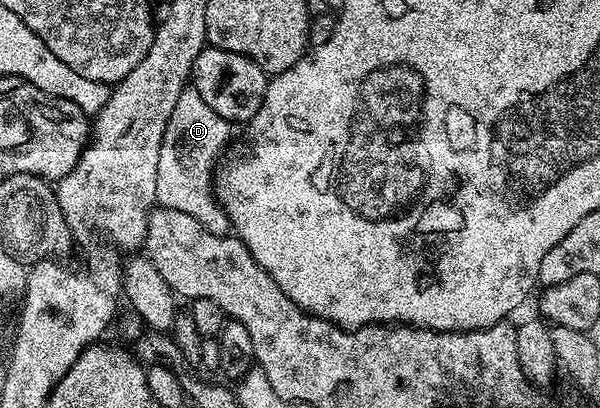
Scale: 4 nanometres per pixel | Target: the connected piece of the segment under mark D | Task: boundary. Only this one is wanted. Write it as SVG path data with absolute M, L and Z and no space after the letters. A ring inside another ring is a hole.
M189 84L183 88L169 116L157 160L156 203L163 208L192 214L210 233L218 236L226 235L231 228L227 212L220 207L213 187L217 163L230 141L229 130L231 124L211 109Z

